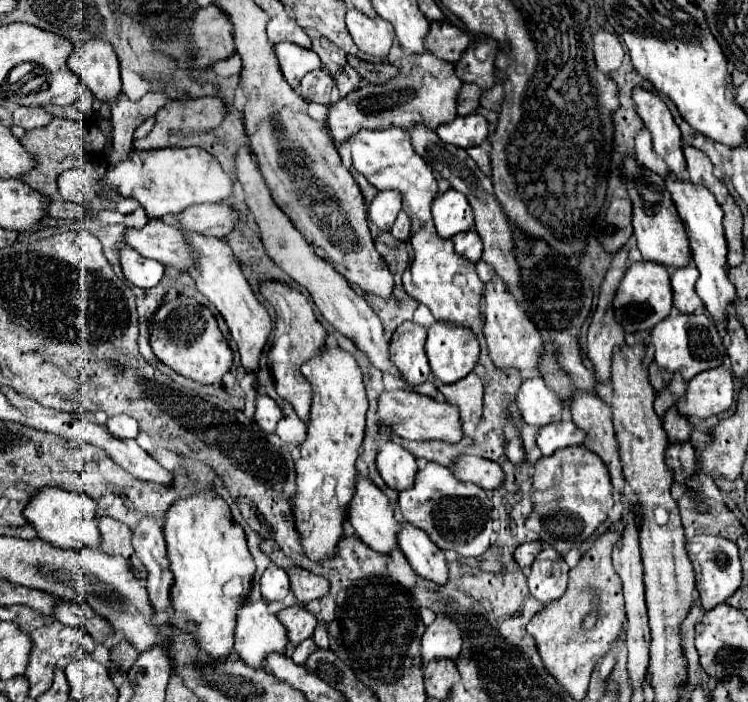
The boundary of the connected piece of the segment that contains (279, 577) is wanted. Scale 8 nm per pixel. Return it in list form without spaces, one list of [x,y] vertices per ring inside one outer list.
[[[270,563],[260,579],[262,597],[266,601],[282,601],[290,593],[288,575],[284,569],[280,569],[276,563]]]

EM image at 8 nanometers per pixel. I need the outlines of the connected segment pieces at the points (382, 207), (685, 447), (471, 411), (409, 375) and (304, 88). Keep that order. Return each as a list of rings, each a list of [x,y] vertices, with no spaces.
[[[380,191],[376,199],[370,203],[368,215],[378,229],[390,231],[400,209],[402,209],[402,195],[398,191]]]
[[[688,441],[688,443],[678,443],[678,445],[668,445],[666,465],[672,469],[674,479],[678,483],[684,483],[696,471],[696,451],[692,443]]]
[[[468,373],[458,383],[448,383],[448,385],[438,383],[436,389],[446,397],[448,403],[454,403],[460,407],[464,431],[472,435],[476,423],[482,417],[482,395],[484,395],[482,379],[476,373]]]
[[[412,321],[402,323],[390,339],[392,363],[410,387],[424,383],[430,375],[424,343],[426,343],[426,327],[420,327]]]
[[[324,69],[310,71],[300,83],[300,91],[302,91],[304,99],[322,103],[322,105],[330,105],[332,89],[334,89],[334,79]]]

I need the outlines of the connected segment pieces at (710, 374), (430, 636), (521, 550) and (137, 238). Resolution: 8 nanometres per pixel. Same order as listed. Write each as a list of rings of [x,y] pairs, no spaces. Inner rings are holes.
[[[716,367],[692,377],[686,383],[686,395],[676,401],[676,409],[688,419],[706,419],[728,411],[732,403],[732,373],[724,367]]]
[[[440,613],[436,621],[426,629],[422,637],[422,661],[428,663],[430,659],[456,659],[462,649],[462,635],[458,623],[450,617]]]
[[[530,541],[530,543],[522,543],[520,547],[516,547],[514,551],[514,559],[516,563],[524,569],[524,567],[530,567],[532,561],[536,559],[536,555],[542,551],[542,543],[540,541]]]
[[[150,219],[144,229],[128,229],[126,243],[166,267],[192,271],[192,251],[188,251],[188,243],[184,243],[184,231],[166,225],[162,219]]]

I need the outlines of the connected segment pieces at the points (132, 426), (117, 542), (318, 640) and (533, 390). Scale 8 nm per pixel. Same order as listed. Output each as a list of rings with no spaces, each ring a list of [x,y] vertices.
[[[116,415],[108,419],[108,431],[120,439],[126,437],[138,437],[140,435],[140,427],[138,421],[132,419],[130,415]]]
[[[100,517],[98,521],[98,529],[100,529],[100,549],[110,553],[110,555],[122,555],[128,565],[132,567],[132,573],[138,579],[146,579],[148,571],[142,565],[142,561],[136,557],[134,549],[132,549],[132,531],[128,525],[112,519],[112,517]]]
[[[318,625],[312,635],[312,641],[314,641],[316,649],[328,649],[328,631],[322,625]]]
[[[542,377],[526,379],[518,393],[516,393],[516,405],[524,417],[526,423],[530,425],[548,425],[554,421],[562,419],[562,401],[558,395],[554,395]]]

